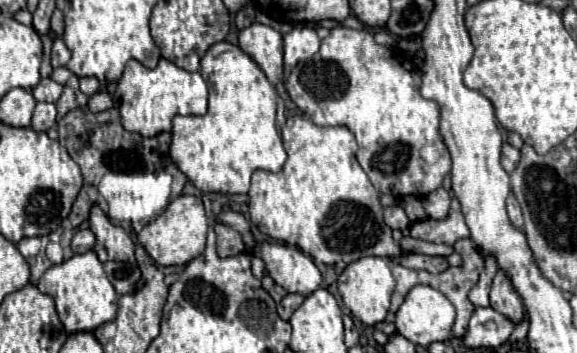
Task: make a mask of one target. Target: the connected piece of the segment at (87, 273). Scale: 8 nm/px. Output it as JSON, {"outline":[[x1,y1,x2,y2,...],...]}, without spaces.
{"outline":[[94,251,74,255,72,259,52,265,38,281,38,289,56,301,56,311,58,317,66,329,66,333,82,333,88,331,92,333,98,325,104,325,106,321,114,321,116,317,116,301,118,295,108,281,102,263,98,261]]}

